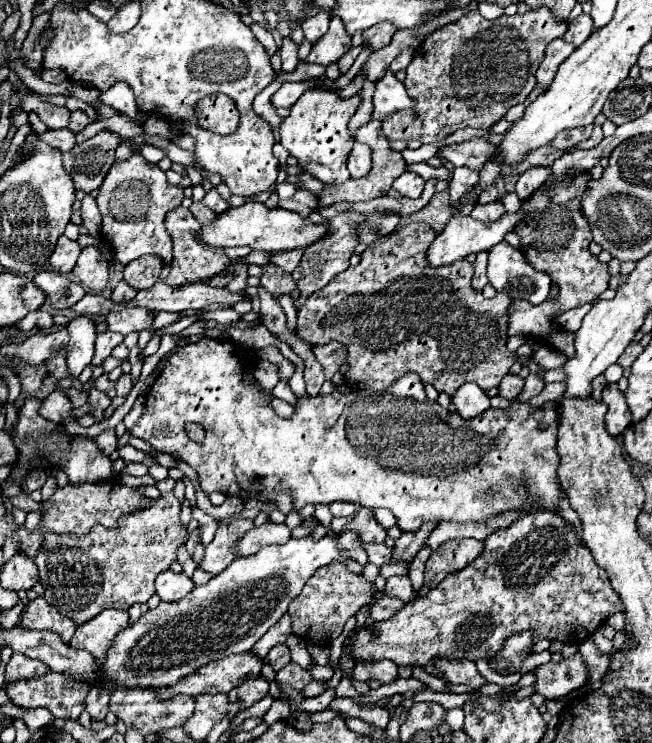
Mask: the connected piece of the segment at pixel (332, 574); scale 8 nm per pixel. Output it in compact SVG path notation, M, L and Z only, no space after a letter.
M332 562L318 568L316 574L304 584L300 596L294 598L288 608L292 618L292 634L312 644L330 644L340 636L346 620L374 600L372 590L370 580L366 580L362 574L350 572L342 562Z

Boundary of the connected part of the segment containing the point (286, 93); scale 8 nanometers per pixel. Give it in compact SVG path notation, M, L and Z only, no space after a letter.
M314 80L310 82L284 82L278 92L272 96L272 104L276 108L292 108L292 104L304 94L304 90L312 88Z

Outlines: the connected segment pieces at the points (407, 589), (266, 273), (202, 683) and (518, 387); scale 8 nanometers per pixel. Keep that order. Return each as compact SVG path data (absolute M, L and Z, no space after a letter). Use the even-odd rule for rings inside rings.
M392 576L386 582L386 594L392 598L400 598L404 604L412 602L418 598L418 594L414 592L408 576Z
M266 264L262 266L262 276L260 276L260 284L272 294L290 294L296 288L296 280L292 278L290 272L284 272L282 268L274 266L274 264Z
M244 652L206 664L204 668L196 670L192 676L186 676L184 680L172 686L154 688L154 692L158 694L158 700L168 700L178 694L186 694L186 696L220 694L220 692L226 694L232 688L240 686L244 680L252 676L260 676L260 670L262 670L262 660L256 658L252 652Z
M506 374L504 380L500 382L498 386L498 394L502 398L508 398L508 400L514 400L524 388L524 380L520 376L512 376L512 374Z

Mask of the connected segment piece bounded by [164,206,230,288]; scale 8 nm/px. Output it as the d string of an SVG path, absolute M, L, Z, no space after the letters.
M178 206L174 210L170 210L166 214L166 220L164 220L164 226L172 238L172 244L174 244L174 260L172 260L172 268L170 268L170 274L166 278L168 286L184 286L184 284L194 284L194 282L202 282L202 280L210 280L212 276L218 276L222 272L226 272L226 268L230 266L230 258L226 256L226 252L222 248L214 248L214 246L208 246L204 242L200 242L196 238L196 232L202 228L198 220L194 220L192 212L184 206Z

